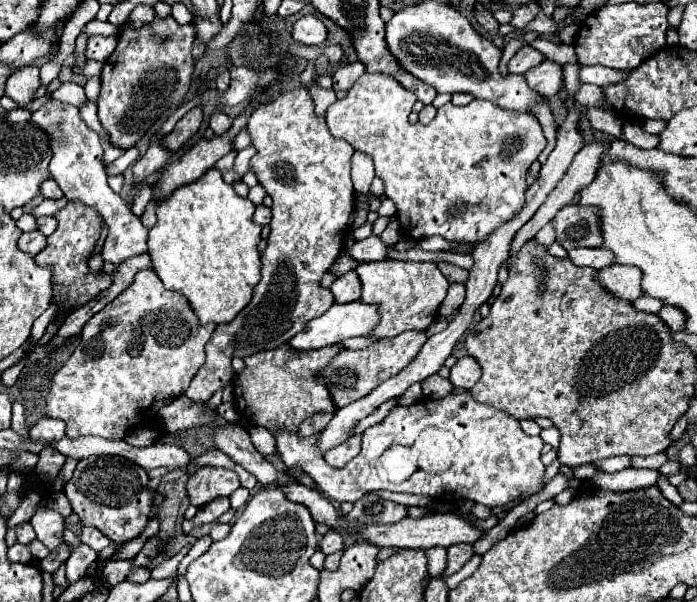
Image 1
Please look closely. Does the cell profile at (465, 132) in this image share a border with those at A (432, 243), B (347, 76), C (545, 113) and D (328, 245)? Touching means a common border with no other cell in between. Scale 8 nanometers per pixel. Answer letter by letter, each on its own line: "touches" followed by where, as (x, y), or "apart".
A: touches (437, 235)
B: touches (354, 81)
C: touches (542, 131)
D: touches (337, 137)

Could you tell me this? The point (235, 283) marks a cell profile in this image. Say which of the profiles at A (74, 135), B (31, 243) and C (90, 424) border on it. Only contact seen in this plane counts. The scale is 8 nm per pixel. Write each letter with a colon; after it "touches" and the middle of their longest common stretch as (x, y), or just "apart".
A: touches (147, 241)
B: apart
C: touches (182, 295)

